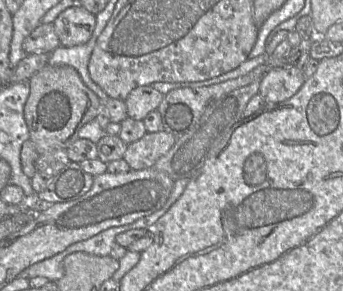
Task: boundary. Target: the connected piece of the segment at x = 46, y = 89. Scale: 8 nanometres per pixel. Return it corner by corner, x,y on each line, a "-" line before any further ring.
46,64
28,81
30,93
24,106
24,119
29,130
29,140
40,155
66,149
79,139
79,130
97,116
101,106
99,97
84,84
77,70
67,65

